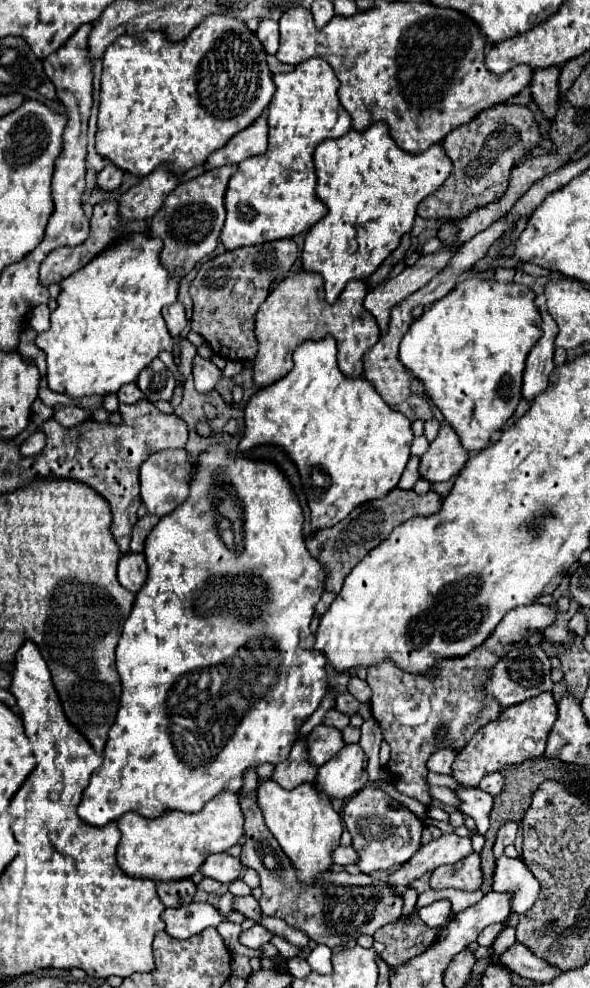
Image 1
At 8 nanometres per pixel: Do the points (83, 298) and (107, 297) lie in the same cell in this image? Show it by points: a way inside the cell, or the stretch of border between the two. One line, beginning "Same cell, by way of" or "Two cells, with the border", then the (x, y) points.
Same cell, by way of (95, 297)

